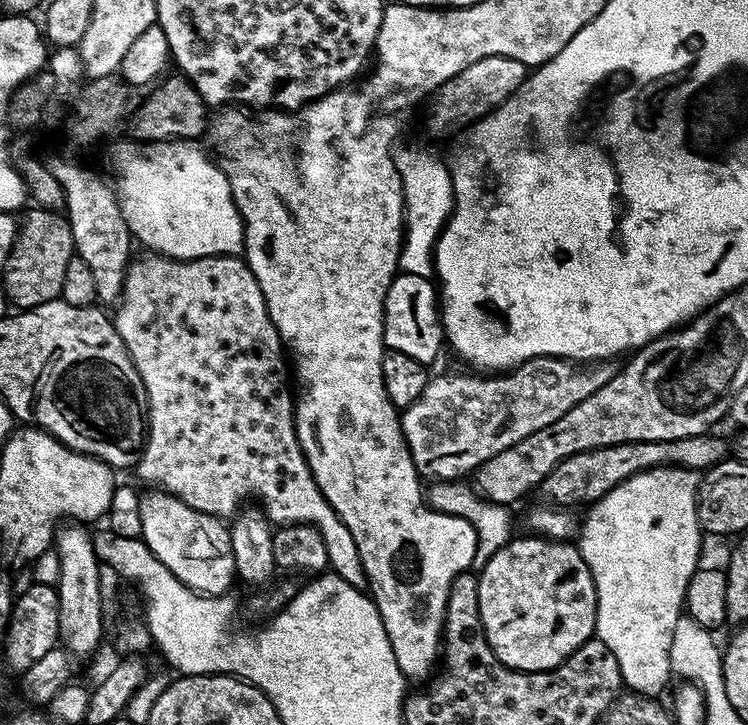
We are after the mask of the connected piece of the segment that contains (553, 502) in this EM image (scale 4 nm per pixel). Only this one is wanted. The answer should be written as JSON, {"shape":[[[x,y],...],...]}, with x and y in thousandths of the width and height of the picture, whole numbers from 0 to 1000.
{"shape":[[[941,597],[898,607],[845,607],[842,611],[774,623],[754,633],[723,663],[719,683],[731,697],[762,701],[770,698],[765,695],[781,690],[801,691],[820,670],[864,647],[908,644],[921,646],[926,651],[944,648],[969,633],[976,621],[968,606],[952,600],[957,599]]]}

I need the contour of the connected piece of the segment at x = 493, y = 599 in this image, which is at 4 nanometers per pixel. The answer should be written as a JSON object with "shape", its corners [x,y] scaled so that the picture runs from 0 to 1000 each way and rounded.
{"shape":[[[715,737],[691,738],[679,746],[655,775],[650,775],[647,783],[640,785],[639,799],[639,836],[642,837],[642,851],[647,865],[647,879],[652,883],[652,890],[660,897],[660,902],[678,921],[691,921],[694,927],[733,927],[737,921],[746,921],[765,901],[771,899],[786,883],[793,881],[797,869],[797,801],[794,792],[786,783],[786,774],[782,763],[777,760],[769,749],[751,745],[730,745],[726,739]]]}

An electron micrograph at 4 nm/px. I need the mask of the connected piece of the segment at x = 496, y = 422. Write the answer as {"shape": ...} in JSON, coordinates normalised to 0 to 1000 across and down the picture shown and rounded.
{"shape":[[[742,488],[715,491],[672,516],[583,519],[535,574],[535,592],[556,652],[568,663],[615,662],[635,652],[660,626],[698,610],[709,599],[746,582],[757,566],[810,532],[826,508],[818,499],[785,505],[750,497]]]}

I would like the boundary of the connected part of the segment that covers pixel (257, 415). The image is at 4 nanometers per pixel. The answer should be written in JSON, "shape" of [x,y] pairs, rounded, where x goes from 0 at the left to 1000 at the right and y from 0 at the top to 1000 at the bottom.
{"shape":[[[193,350],[187,360],[172,363],[171,382],[166,386],[166,401],[152,425],[152,446],[184,516],[190,521],[190,532],[198,550],[198,599],[187,626],[187,637],[180,641],[190,661],[205,674],[225,679],[237,684],[249,698],[265,703],[270,709],[281,709],[295,714],[314,713],[322,699],[321,688],[330,679],[342,683],[341,694],[346,697],[360,719],[369,726],[386,723],[416,723],[430,737],[430,748],[436,748],[439,783],[455,794],[468,808],[491,812],[492,799],[484,781],[484,770],[479,770],[479,753],[473,753],[473,737],[463,731],[457,714],[436,692],[430,676],[425,676],[425,665],[420,665],[420,654],[404,626],[404,615],[396,603],[396,570],[393,567],[393,541],[388,534],[388,508],[380,503],[382,481],[374,469],[372,455],[356,428],[356,417],[340,378],[332,371],[332,360],[321,353],[277,353],[263,359],[233,359],[229,353]]]}

